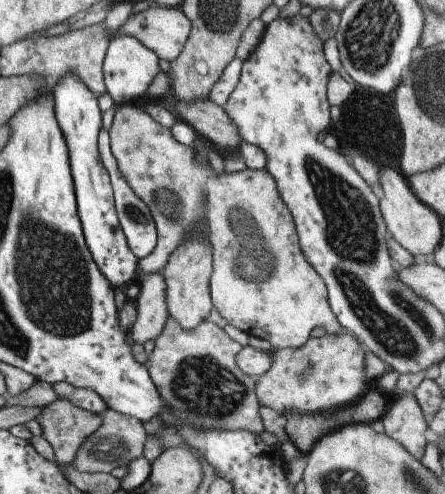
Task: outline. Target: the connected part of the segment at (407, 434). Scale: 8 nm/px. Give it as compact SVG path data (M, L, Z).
M413 392L394 396L394 401L379 417L384 428L383 433L397 441L416 461L419 461L427 443L424 437L427 421Z

